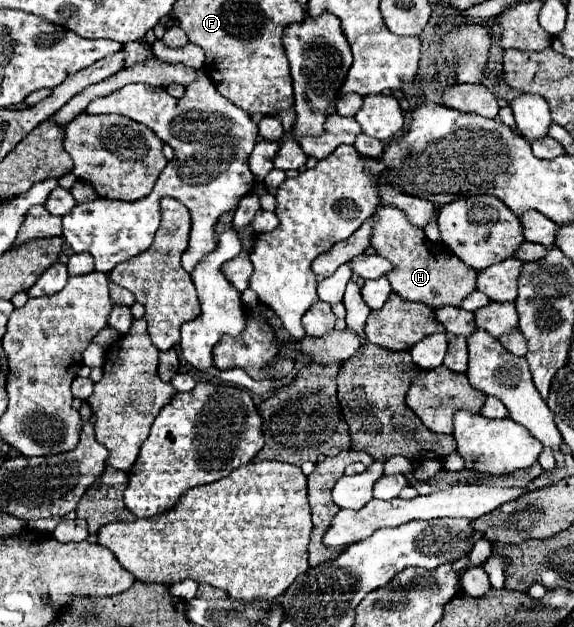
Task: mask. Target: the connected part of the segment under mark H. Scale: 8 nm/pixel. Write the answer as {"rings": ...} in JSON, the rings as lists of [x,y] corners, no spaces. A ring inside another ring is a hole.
{"rings":[[[393,205],[377,207],[371,247],[377,255],[391,261],[393,269],[385,277],[389,279],[393,293],[401,295],[407,301],[419,301],[433,309],[443,305],[461,305],[463,299],[477,289],[475,269],[467,267],[443,243],[429,241],[423,229],[411,225],[409,217]]]}

